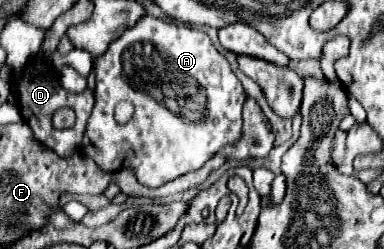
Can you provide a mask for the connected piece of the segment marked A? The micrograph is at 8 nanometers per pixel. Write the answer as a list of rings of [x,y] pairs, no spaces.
[[[144,16],[134,28],[126,30],[116,42],[112,42],[112,46],[106,50],[106,54],[98,56],[94,62],[96,62],[96,104],[94,104],[94,110],[92,110],[92,114],[90,114],[88,122],[86,122],[86,132],[84,134],[90,140],[92,148],[96,148],[106,158],[104,162],[96,164],[102,172],[112,174],[112,172],[120,172],[120,170],[128,168],[128,170],[134,172],[136,180],[142,186],[160,188],[166,182],[172,182],[172,180],[176,180],[176,178],[180,178],[180,176],[184,176],[184,174],[188,174],[192,170],[202,168],[204,162],[210,160],[222,146],[234,144],[240,138],[240,132],[242,132],[242,104],[246,102],[246,92],[244,92],[240,80],[230,70],[228,60],[212,46],[210,38],[204,32],[192,30],[188,26],[176,26],[176,24],[158,20],[154,16]]]

